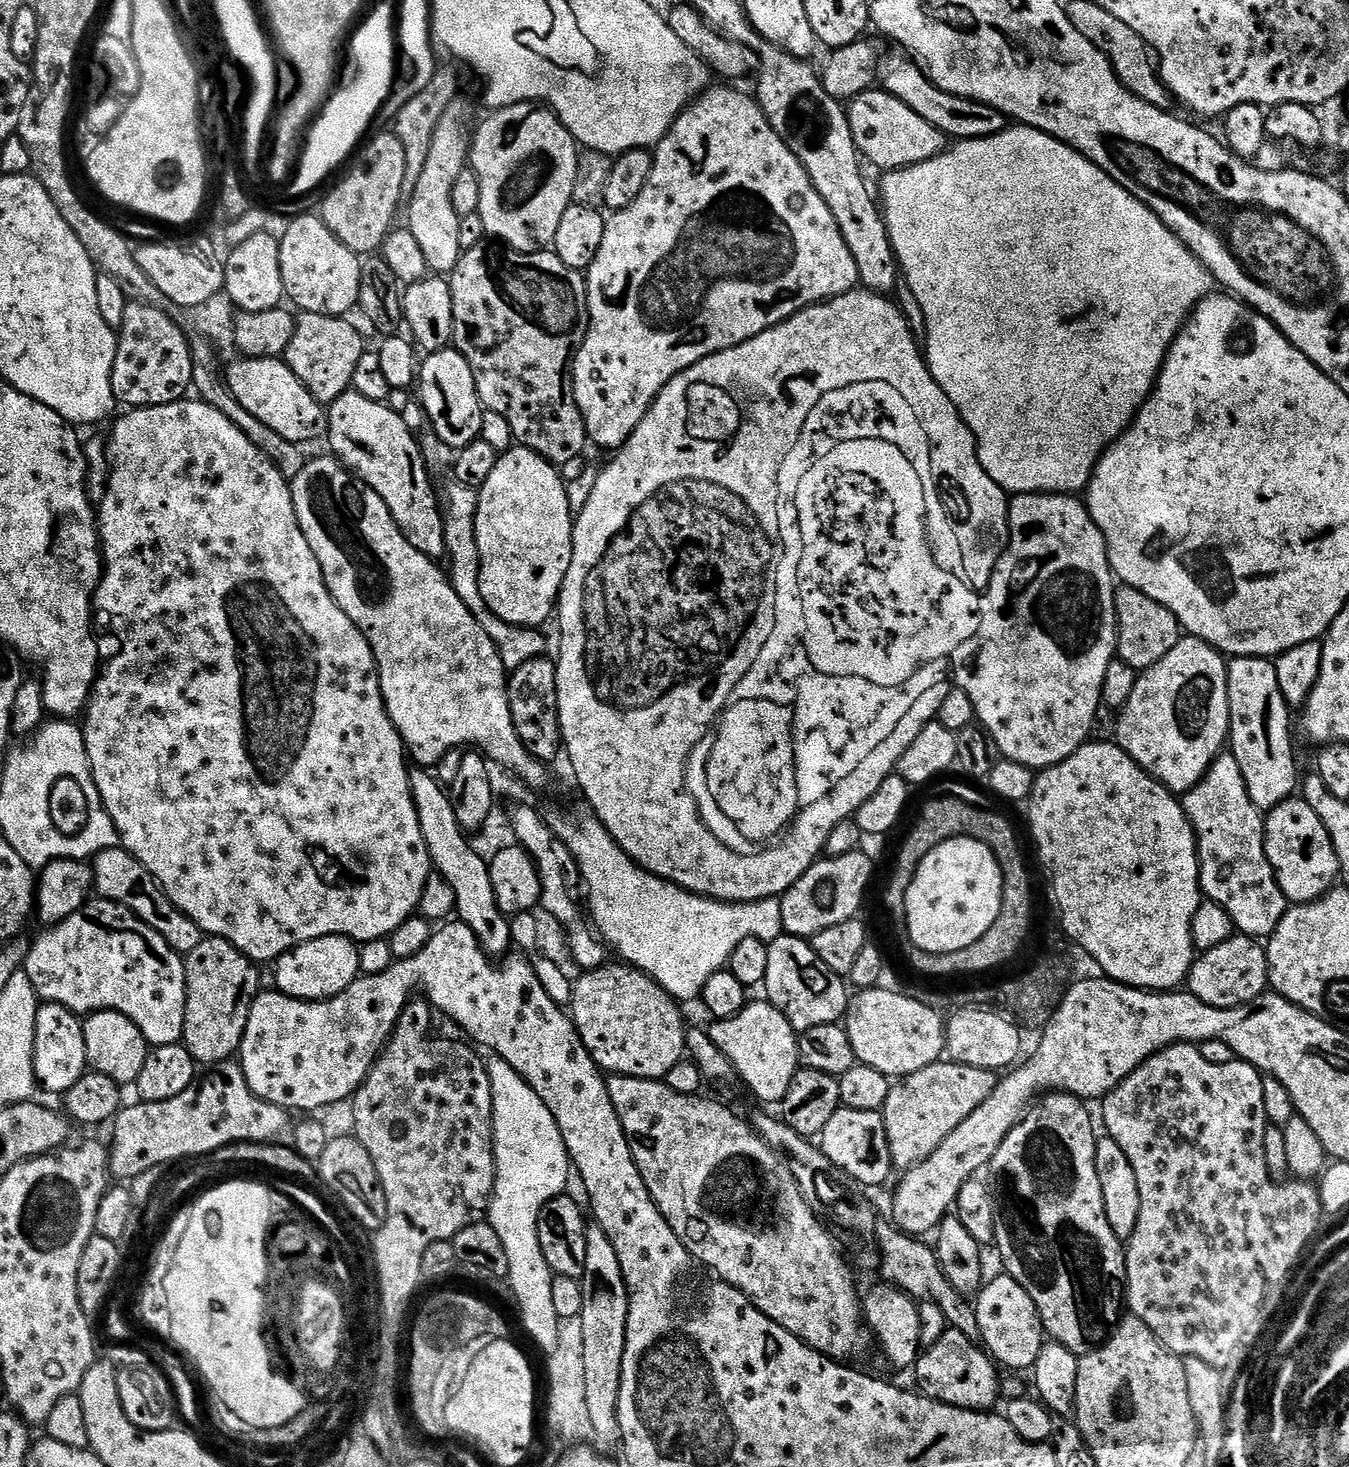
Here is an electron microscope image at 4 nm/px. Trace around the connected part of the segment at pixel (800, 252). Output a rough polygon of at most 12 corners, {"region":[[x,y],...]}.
{"region":[[739,87],[655,145],[586,269],[572,389],[658,393],[860,284]]}

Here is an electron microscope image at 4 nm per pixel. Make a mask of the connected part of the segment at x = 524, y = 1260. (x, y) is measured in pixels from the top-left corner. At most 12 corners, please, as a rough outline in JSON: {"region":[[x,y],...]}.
{"region":[[499,1058],[496,1191],[487,1223],[525,1330],[557,1355],[562,1321],[538,1238],[565,1195],[566,1142],[542,1098]]}

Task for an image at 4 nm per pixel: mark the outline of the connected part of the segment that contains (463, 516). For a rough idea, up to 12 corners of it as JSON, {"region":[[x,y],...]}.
{"region":[[449,483],[444,512],[450,579],[490,634],[505,669],[547,653],[539,627],[486,606],[476,541],[477,489]]}

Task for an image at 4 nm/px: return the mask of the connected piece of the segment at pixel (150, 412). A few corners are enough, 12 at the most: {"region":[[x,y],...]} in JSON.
{"region":[[106,440],[82,716],[121,845],[253,962],[432,859],[291,483]]}

